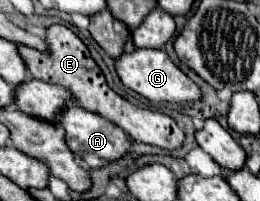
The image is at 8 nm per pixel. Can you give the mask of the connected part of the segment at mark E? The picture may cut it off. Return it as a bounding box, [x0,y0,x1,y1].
[18,25,184,151]

